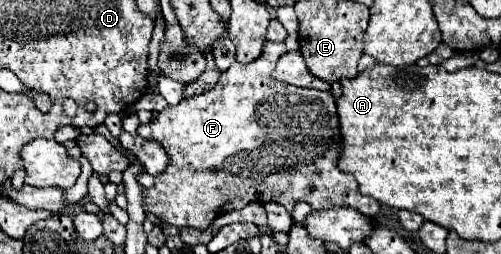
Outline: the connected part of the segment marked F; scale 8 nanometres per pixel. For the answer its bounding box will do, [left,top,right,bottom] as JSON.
[137,42,379,230]

